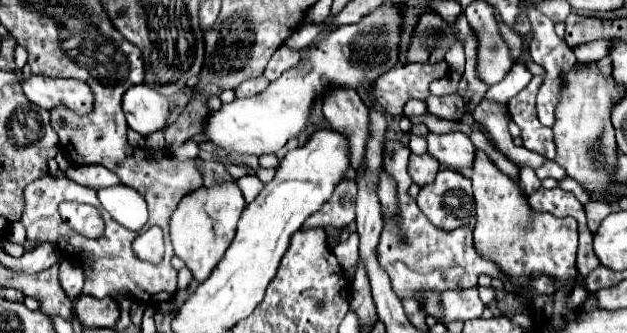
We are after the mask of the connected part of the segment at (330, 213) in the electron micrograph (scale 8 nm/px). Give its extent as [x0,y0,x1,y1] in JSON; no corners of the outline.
[302,178,356,230]

